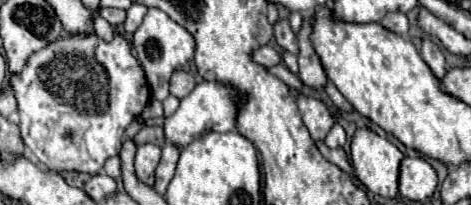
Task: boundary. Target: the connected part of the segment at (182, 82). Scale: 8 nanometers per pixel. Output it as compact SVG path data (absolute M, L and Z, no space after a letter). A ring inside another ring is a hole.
M177 70L173 72L171 80L169 80L169 92L177 98L185 98L191 90L195 88L195 80L189 72L183 72L183 70Z

